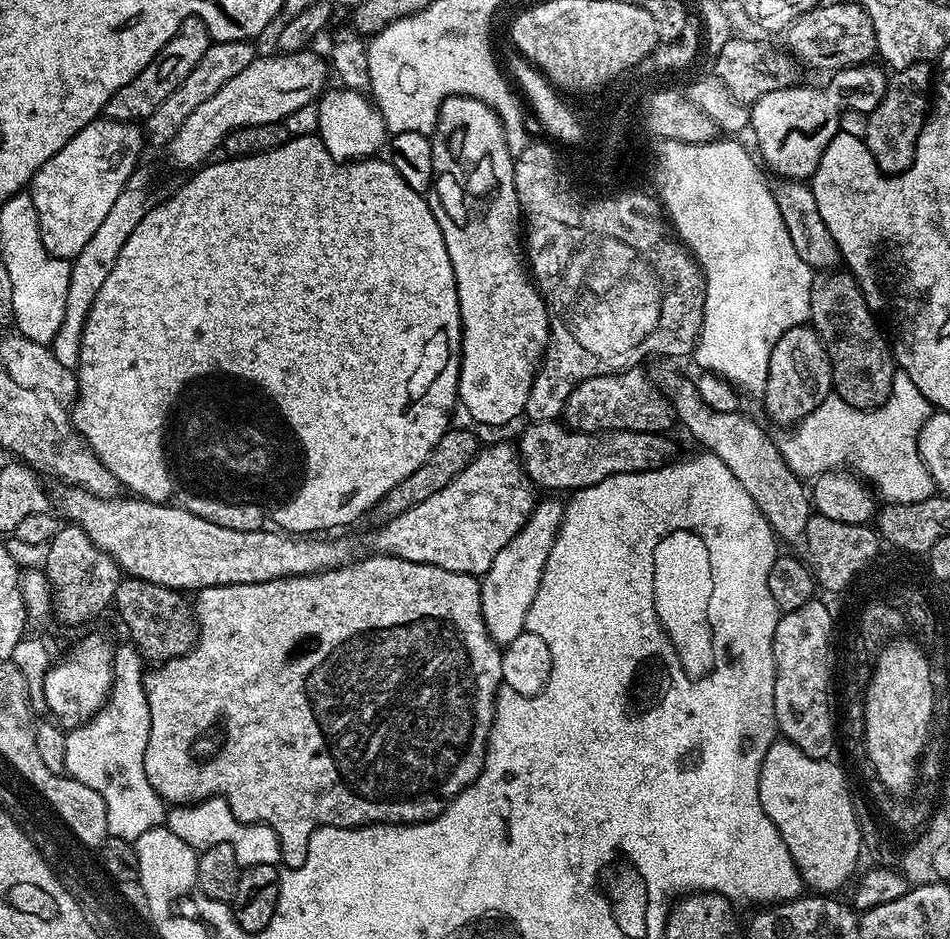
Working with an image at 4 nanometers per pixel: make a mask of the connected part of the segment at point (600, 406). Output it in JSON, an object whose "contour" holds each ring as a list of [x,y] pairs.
{"contour":[[[639,367],[584,380],[564,403],[562,420],[574,432],[658,432],[667,433],[674,424],[671,402],[659,390],[653,377]]]}

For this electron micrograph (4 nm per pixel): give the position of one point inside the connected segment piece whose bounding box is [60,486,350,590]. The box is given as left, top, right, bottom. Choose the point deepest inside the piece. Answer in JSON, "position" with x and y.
{"position":[163,543]}

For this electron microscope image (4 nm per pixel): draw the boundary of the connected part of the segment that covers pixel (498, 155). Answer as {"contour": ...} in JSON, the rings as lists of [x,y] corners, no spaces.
{"contour":[[[448,96],[440,103],[436,131],[430,139],[436,171],[430,203],[446,242],[446,254],[450,254],[450,266],[454,266],[458,290],[462,330],[458,400],[470,419],[488,428],[500,428],[525,415],[532,383],[548,346],[548,311],[526,267],[522,213],[514,190],[514,157],[506,146],[498,114],[478,98],[469,96]]]}

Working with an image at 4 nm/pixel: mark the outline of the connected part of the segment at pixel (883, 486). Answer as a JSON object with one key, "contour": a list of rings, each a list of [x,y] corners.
{"contour":[[[897,371],[890,398],[881,408],[866,414],[863,408],[849,408],[846,401],[829,398],[823,408],[812,411],[778,445],[790,470],[799,478],[817,478],[824,472],[835,472],[852,464],[851,471],[867,481],[881,501],[899,504],[900,488],[933,487],[930,470],[926,470],[918,450],[920,431],[929,415],[930,405],[922,390],[914,386],[906,373]]]}

